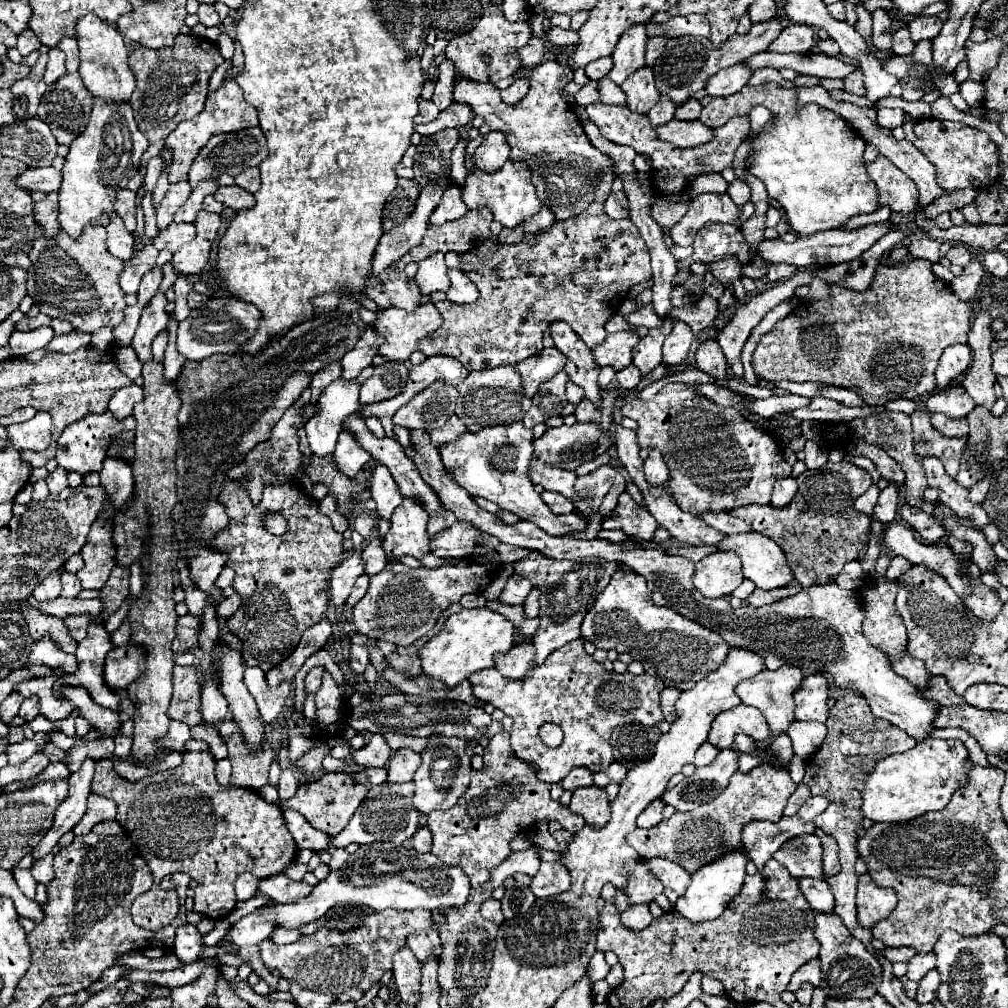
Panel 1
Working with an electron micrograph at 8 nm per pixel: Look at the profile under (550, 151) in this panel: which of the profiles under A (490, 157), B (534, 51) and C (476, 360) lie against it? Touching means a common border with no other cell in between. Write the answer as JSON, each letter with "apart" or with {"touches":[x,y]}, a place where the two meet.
{"A":{"touches":[507,140]},"B":{"touches":[535,65]},"C":{"touches":[569,217]}}

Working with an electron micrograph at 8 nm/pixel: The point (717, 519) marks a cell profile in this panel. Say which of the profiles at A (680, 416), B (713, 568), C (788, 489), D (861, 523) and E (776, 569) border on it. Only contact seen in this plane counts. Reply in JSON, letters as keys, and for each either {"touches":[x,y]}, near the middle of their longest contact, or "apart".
{"A":{"touches":[715,512]},"B":"apart","C":"apart","D":{"touches":[743,520]},"E":{"touches":[738,533]}}

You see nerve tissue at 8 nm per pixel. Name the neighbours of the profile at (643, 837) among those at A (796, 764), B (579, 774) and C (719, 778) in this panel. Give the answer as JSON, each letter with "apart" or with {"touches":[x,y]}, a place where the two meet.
{"A":{"touches":[791,777]},"B":"apart","C":{"touches":[714,798]}}

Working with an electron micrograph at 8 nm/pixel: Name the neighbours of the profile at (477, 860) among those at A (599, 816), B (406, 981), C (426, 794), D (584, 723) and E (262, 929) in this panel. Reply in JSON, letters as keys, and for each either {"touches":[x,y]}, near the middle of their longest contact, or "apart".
{"A":{"touches":[576,814]},"B":"apart","C":{"touches":[457,799]},"D":{"touches":[515,755]},"E":{"touches":[453,865]}}

